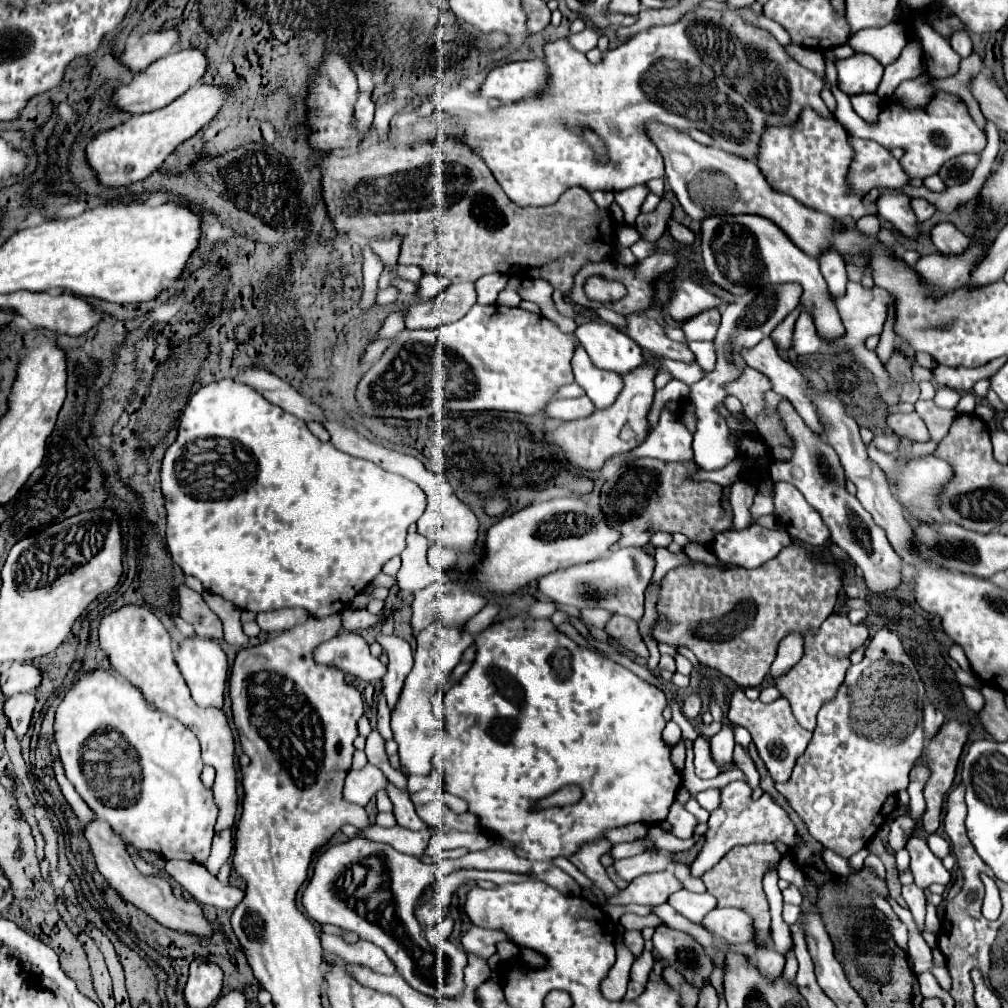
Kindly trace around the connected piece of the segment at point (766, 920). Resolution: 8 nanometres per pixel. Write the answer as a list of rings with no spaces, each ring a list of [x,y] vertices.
[[[739,845],[733,847],[711,871],[703,875],[703,883],[707,887],[707,893],[711,893],[717,899],[717,907],[737,907],[753,917],[753,929],[755,929],[755,947],[769,947],[771,945],[771,915],[769,915],[769,903],[763,891],[763,873],[769,861],[777,857],[777,851],[773,845]]]

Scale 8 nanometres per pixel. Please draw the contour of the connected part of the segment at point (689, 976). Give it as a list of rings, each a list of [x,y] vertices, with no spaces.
[[[659,925],[653,935],[653,945],[663,963],[679,971],[689,985],[701,991],[711,983],[713,959],[691,935],[669,929],[667,925]]]

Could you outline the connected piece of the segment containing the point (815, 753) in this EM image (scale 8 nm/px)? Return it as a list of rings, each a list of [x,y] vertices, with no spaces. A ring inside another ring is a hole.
[[[889,629],[877,631],[877,633],[869,639],[869,643],[865,645],[865,653],[863,653],[861,663],[849,667],[849,671],[847,671],[847,675],[845,675],[845,681],[841,683],[837,695],[835,695],[833,699],[829,699],[829,703],[825,703],[825,705],[821,707],[821,711],[819,711],[819,715],[817,715],[817,727],[815,727],[815,731],[813,731],[813,739],[811,739],[809,747],[805,749],[805,753],[797,759],[797,765],[795,765],[795,769],[793,769],[791,779],[789,779],[787,783],[777,783],[777,785],[775,785],[777,791],[789,801],[789,805],[793,807],[793,811],[805,821],[805,825],[807,825],[811,837],[813,837],[815,841],[819,841],[823,847],[835,851],[835,853],[841,855],[841,857],[851,857],[851,855],[855,855],[857,851],[861,851],[861,849],[867,845],[867,841],[871,841],[871,839],[877,835],[879,827],[887,821],[887,817],[891,815],[891,811],[897,807],[897,803],[895,803],[895,801],[897,801],[897,793],[907,787],[911,765],[913,765],[913,761],[917,759],[917,755],[921,755],[921,751],[923,751],[923,747],[925,747],[923,725],[921,725],[921,721],[923,721],[923,695],[925,695],[925,689],[923,689],[923,683],[921,683],[921,679],[919,679],[917,667],[915,667],[913,659],[909,657],[909,653],[905,653],[905,649],[901,647],[901,639],[899,639],[893,631],[889,631]]]

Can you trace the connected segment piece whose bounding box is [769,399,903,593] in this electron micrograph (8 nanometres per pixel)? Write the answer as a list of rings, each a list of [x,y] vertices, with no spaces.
[[[787,399],[779,403],[777,413],[781,415],[785,429],[793,439],[793,457],[781,465],[771,465],[771,479],[791,483],[805,495],[805,499],[821,513],[825,525],[829,527],[831,541],[849,553],[849,557],[863,571],[863,577],[873,593],[885,593],[899,587],[903,561],[893,551],[885,531],[881,531],[881,527],[873,523],[873,515],[869,515],[869,511],[861,507],[859,499],[847,491],[847,477],[837,457],[837,451],[833,451],[833,447],[821,435],[813,435],[813,431],[809,431],[809,427],[801,423],[801,417],[797,415],[797,411],[793,411],[793,405]]]

